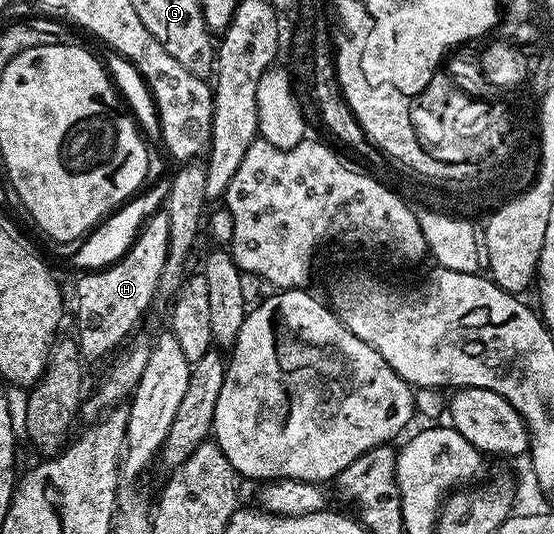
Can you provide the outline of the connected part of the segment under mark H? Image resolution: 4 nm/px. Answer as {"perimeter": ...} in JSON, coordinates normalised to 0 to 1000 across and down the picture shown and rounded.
{"perimeter":[[[282,397],[258,418],[249,438],[244,440],[242,453],[236,455],[235,468],[215,485],[213,491],[206,491],[202,498],[188,498],[182,506],[166,506],[148,515],[150,522],[135,536],[135,566],[143,571],[143,625],[139,624],[139,639],[143,642],[143,659],[152,672],[162,674],[162,670],[186,670],[199,655],[213,657],[217,654],[215,640],[222,639],[229,624],[249,607],[258,596],[258,586],[273,573],[273,564],[282,564],[287,547],[287,526],[291,524],[291,509],[298,502],[298,487],[305,479],[305,404],[300,397]]]}

